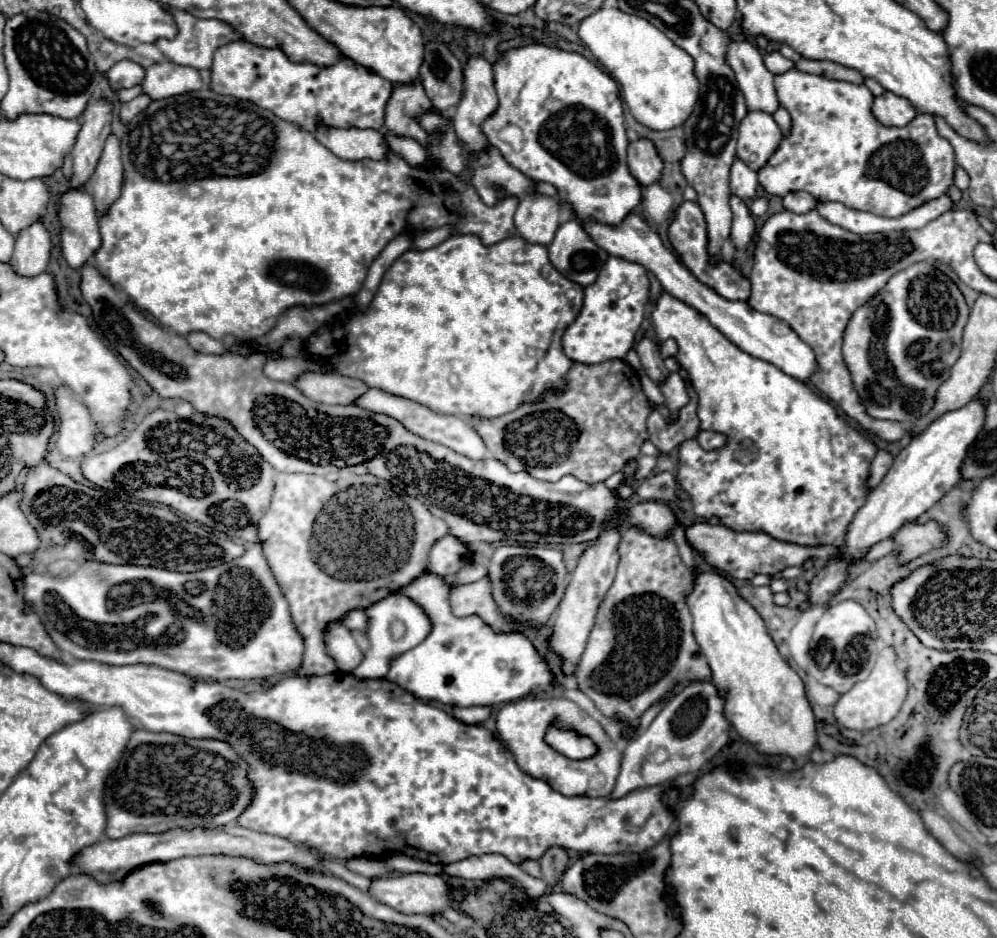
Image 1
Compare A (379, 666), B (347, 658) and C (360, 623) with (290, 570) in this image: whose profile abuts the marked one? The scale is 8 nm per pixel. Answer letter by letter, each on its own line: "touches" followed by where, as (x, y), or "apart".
A: touches (381, 598)
B: touches (324, 644)
C: touches (351, 610)

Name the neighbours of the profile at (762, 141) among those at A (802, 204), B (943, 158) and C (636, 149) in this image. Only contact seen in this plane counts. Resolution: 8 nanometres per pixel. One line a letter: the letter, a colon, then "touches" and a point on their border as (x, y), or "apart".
A: apart
B: touches (772, 154)
C: apart

